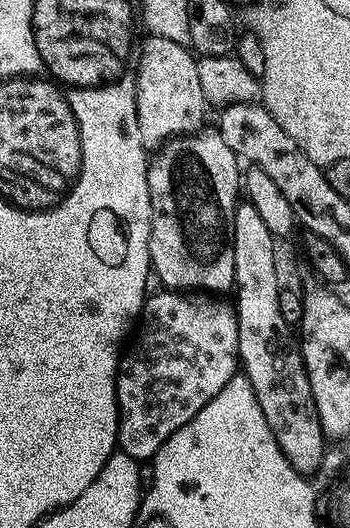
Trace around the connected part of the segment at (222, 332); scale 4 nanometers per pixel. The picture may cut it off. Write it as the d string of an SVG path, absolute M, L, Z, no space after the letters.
M170 289L164 290L159 296L148 298L143 305L143 313L141 316L141 326L139 331L139 352L136 355L128 354L125 362L122 364L119 373L119 446L118 450L122 454L133 457L140 461L154 460L155 454L160 451L169 441L169 437L173 437L181 429L185 429L185 425L189 425L189 421L193 421L197 417L197 413L201 413L201 409L205 409L205 405L209 405L209 401L213 401L213 397L217 397L217 393L221 393L221 389L225 389L229 385L229 381L233 381L233 377L240 374L241 364L239 361L239 316L236 315L234 306L230 302L218 303L218 298L208 297L206 294L199 293L192 297L187 293L176 293Z

